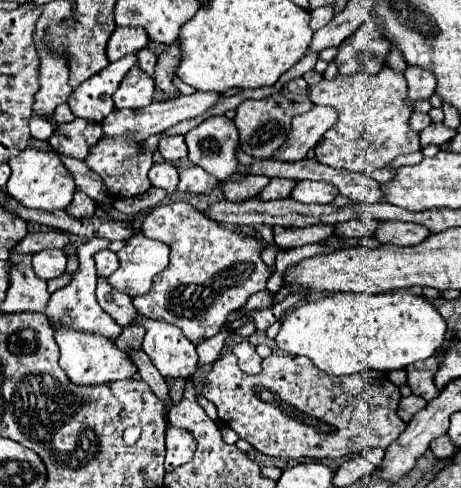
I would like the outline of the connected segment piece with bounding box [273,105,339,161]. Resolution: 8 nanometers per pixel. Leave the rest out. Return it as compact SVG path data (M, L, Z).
M319 105L295 117L287 141L275 151L273 159L283 159L283 161L305 159L307 151L313 149L317 141L323 137L323 133L335 125L337 117L339 115L333 107L319 107Z

